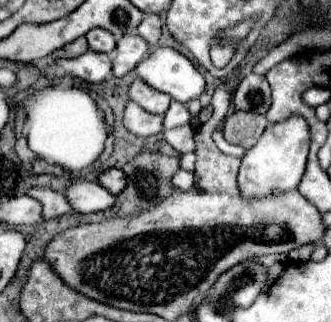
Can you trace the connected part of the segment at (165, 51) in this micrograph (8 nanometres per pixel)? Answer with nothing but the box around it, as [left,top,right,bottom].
[134,47,206,103]

